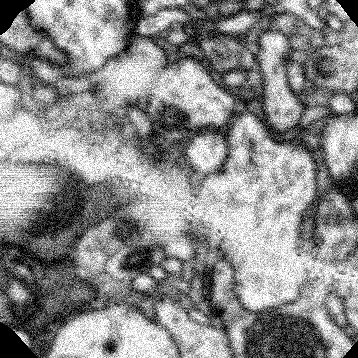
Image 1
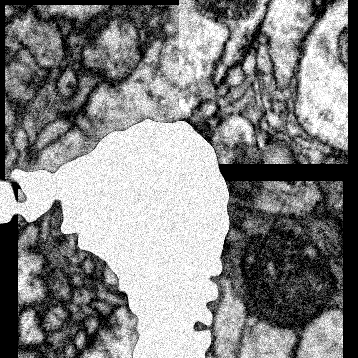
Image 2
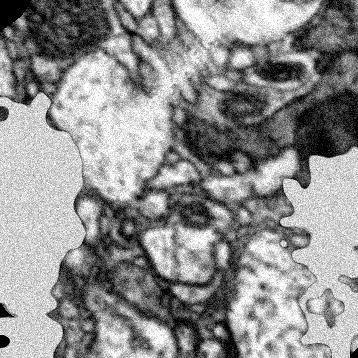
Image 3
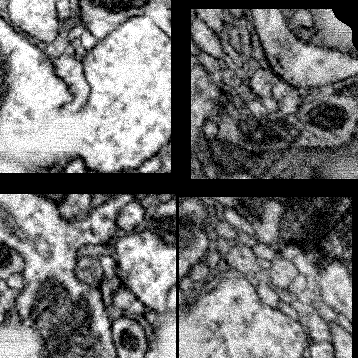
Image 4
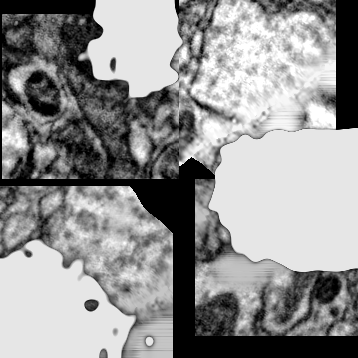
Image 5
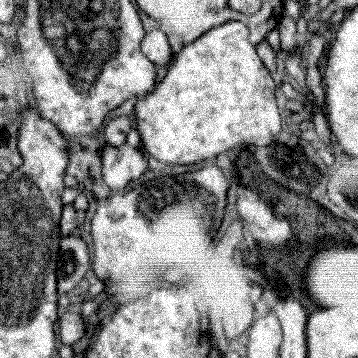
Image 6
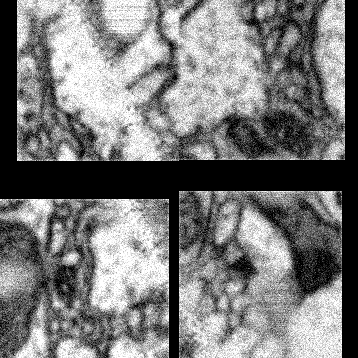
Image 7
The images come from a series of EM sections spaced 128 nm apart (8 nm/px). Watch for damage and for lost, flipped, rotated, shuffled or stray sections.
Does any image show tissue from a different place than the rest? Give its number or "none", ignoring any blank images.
none

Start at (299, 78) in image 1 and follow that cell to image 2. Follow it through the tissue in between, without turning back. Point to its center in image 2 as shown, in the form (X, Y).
(59, 128)

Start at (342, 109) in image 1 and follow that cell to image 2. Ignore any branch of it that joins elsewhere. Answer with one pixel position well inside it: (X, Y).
(21, 139)

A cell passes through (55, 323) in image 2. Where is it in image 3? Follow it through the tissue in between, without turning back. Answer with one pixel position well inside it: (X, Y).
(210, 353)

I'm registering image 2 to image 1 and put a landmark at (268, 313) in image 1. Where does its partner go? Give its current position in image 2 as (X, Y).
(207, 15)

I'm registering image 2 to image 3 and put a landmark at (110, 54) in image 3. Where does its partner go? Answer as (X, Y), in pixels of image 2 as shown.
(228, 30)

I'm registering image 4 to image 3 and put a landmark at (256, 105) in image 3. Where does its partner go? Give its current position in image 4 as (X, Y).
(275, 144)

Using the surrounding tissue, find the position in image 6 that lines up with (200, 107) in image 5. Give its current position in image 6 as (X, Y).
(227, 21)

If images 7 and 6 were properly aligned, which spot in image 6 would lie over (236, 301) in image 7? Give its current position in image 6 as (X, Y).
(258, 297)

